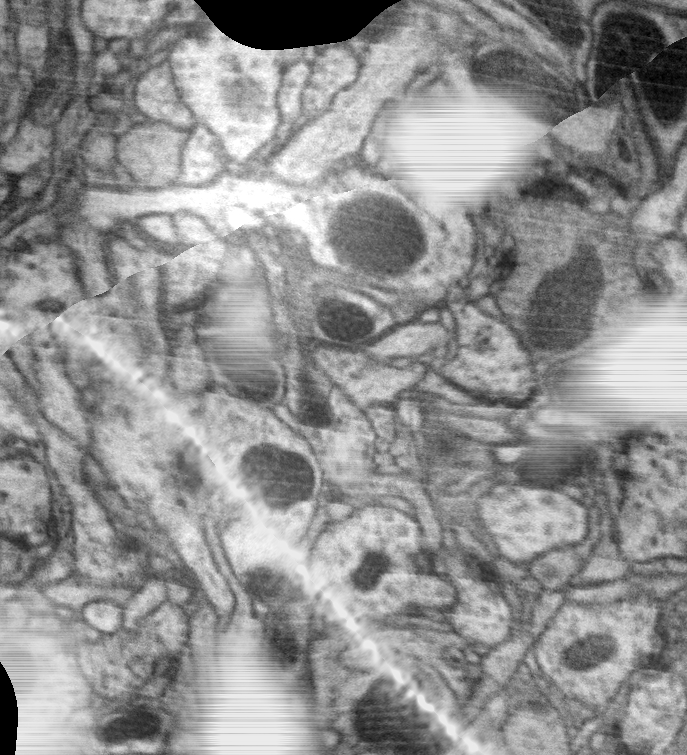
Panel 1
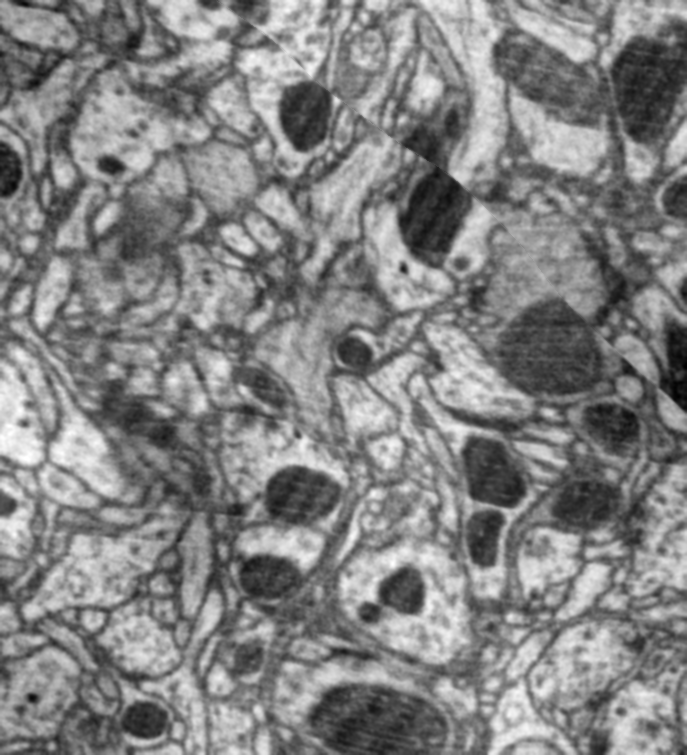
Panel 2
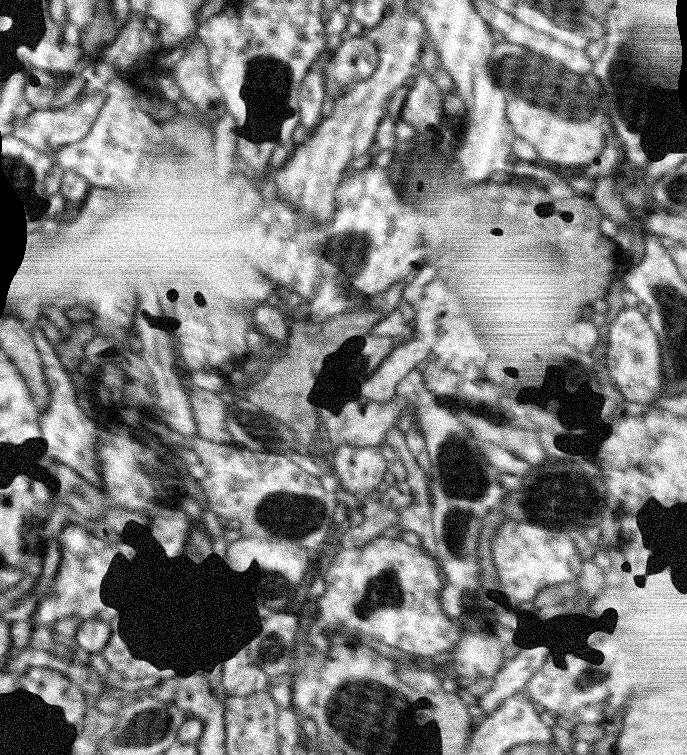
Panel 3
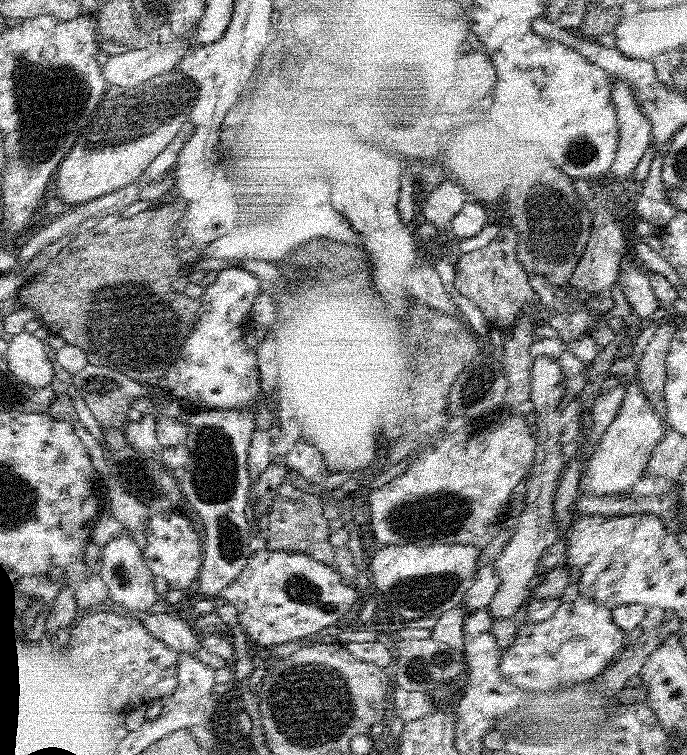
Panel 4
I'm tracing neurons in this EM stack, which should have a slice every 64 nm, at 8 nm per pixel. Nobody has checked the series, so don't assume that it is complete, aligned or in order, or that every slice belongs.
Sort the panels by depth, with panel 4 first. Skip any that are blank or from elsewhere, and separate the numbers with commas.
4, 2, 3, 1

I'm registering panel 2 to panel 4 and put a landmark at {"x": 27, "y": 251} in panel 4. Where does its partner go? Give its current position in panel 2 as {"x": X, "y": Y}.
{"x": 611, "y": 231}

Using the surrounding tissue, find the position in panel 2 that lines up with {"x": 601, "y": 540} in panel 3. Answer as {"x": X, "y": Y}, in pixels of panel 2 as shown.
{"x": 609, "y": 540}

